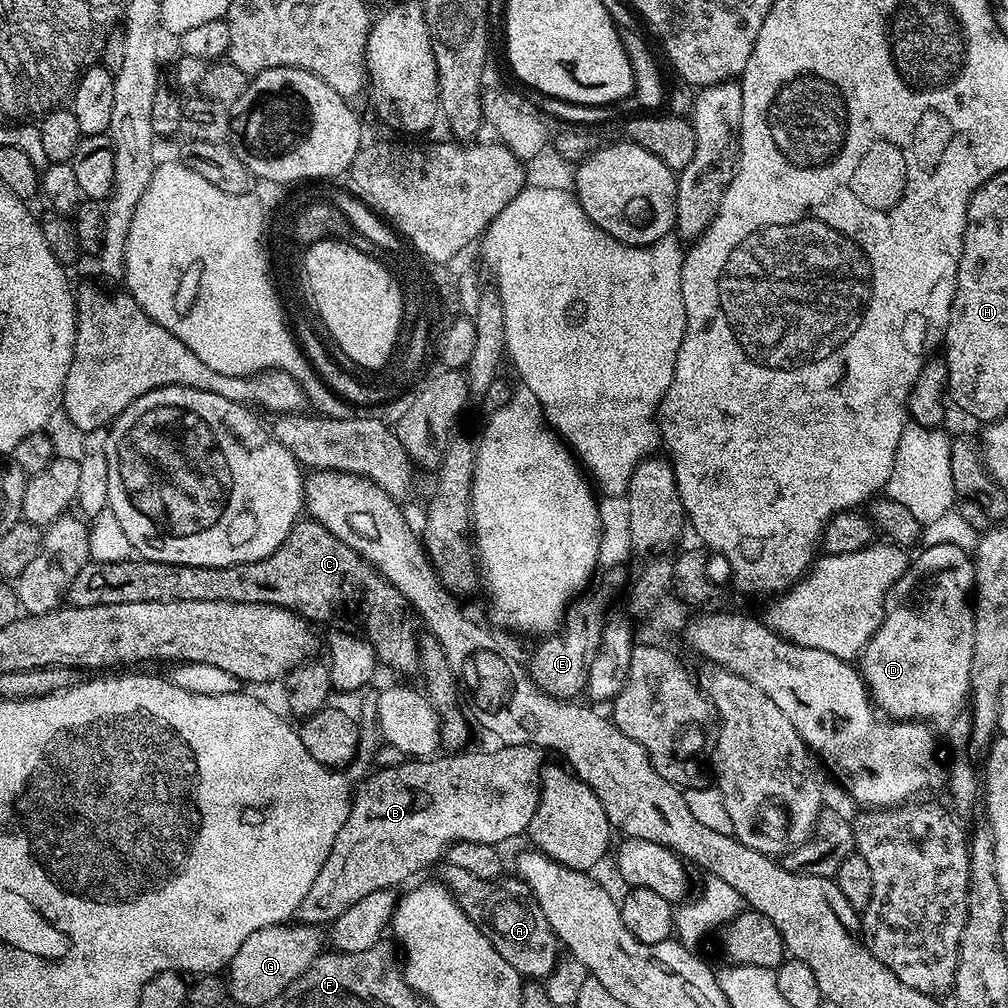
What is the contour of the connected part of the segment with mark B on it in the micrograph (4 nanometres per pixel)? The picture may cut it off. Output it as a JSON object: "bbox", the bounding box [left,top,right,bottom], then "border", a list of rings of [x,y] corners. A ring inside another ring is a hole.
{"bbox":[297,744,545,926],"border":[[[529,744],[526,746],[496,746],[493,752],[464,751],[468,750],[453,751],[456,752],[453,756],[440,756],[441,754],[436,754],[431,758],[408,758],[392,767],[381,767],[379,770],[376,770],[376,773],[363,786],[361,792],[355,795],[347,820],[338,832],[338,836],[331,846],[330,854],[327,855],[326,862],[322,864],[322,868],[318,872],[317,877],[314,878],[314,883],[310,890],[304,892],[302,900],[297,905],[297,917],[301,923],[309,926],[329,925],[342,912],[348,910],[355,902],[359,902],[361,898],[365,898],[371,892],[382,890],[383,888],[395,889],[397,887],[396,884],[402,883],[407,876],[412,876],[415,872],[420,872],[423,868],[430,867],[432,863],[435,865],[445,855],[446,849],[458,842],[482,842],[483,844],[504,846],[507,840],[512,840],[515,836],[520,835],[523,837],[527,833],[530,822],[538,810],[540,789],[542,787],[542,769],[545,767],[545,753],[541,749],[531,748]]]}

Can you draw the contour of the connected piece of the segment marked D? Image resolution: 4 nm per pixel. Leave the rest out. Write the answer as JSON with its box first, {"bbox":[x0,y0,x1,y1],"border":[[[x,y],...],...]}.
{"bbox":[858,546,976,726],"border":[[[930,546],[921,552],[921,556],[909,563],[906,572],[886,594],[884,620],[864,647],[858,667],[877,709],[883,715],[893,720],[914,720],[947,726],[965,711],[972,690],[970,662],[974,658],[976,614],[970,593],[974,588],[976,569],[973,557],[958,546]]]}

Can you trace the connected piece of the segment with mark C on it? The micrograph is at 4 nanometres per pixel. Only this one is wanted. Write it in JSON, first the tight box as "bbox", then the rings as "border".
{"bbox":[66,518,420,673],"border":[[[311,518],[297,520],[278,550],[249,564],[211,568],[154,562],[143,558],[90,562],[82,566],[78,574],[74,574],[74,582],[70,582],[66,600],[73,608],[151,600],[269,604],[297,612],[309,622],[317,622],[330,619],[339,610],[340,603],[347,596],[354,595],[364,599],[364,617],[360,624],[364,627],[363,635],[372,643],[377,661],[381,665],[389,664],[396,672],[415,673],[420,667],[418,631],[408,621],[409,613],[404,597],[394,585],[383,580],[371,564],[350,550],[346,542],[334,538],[326,526]]]}

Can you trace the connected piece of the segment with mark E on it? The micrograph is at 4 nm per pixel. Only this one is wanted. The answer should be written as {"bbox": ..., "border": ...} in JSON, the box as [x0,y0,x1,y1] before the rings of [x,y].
{"bbox":[526,575,630,699],"border":[[[604,575],[587,589],[586,593],[575,597],[564,612],[564,622],[561,630],[554,635],[545,637],[536,652],[530,658],[526,671],[532,681],[548,693],[559,699],[575,699],[579,692],[583,693],[588,683],[591,662],[601,646],[604,628],[608,623],[606,612],[612,600],[618,598],[629,585],[630,580],[620,580],[620,584],[604,584]]]}

